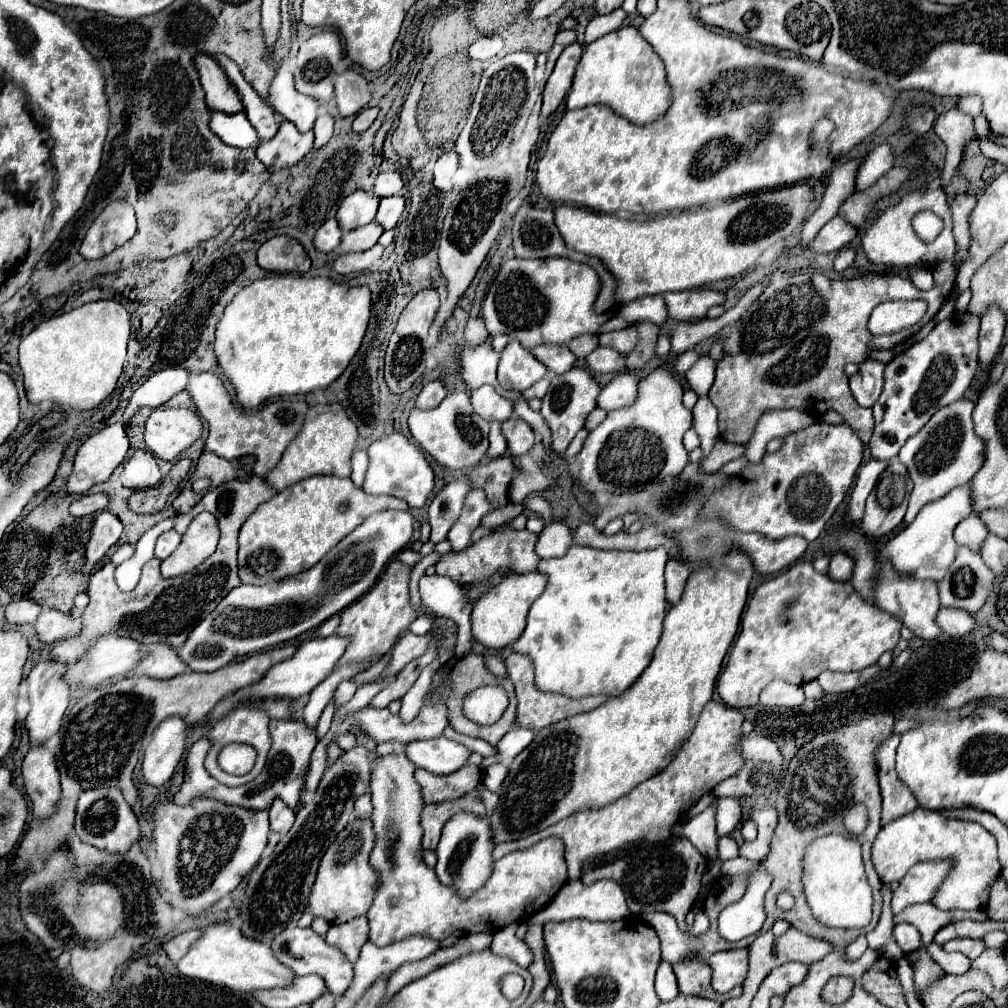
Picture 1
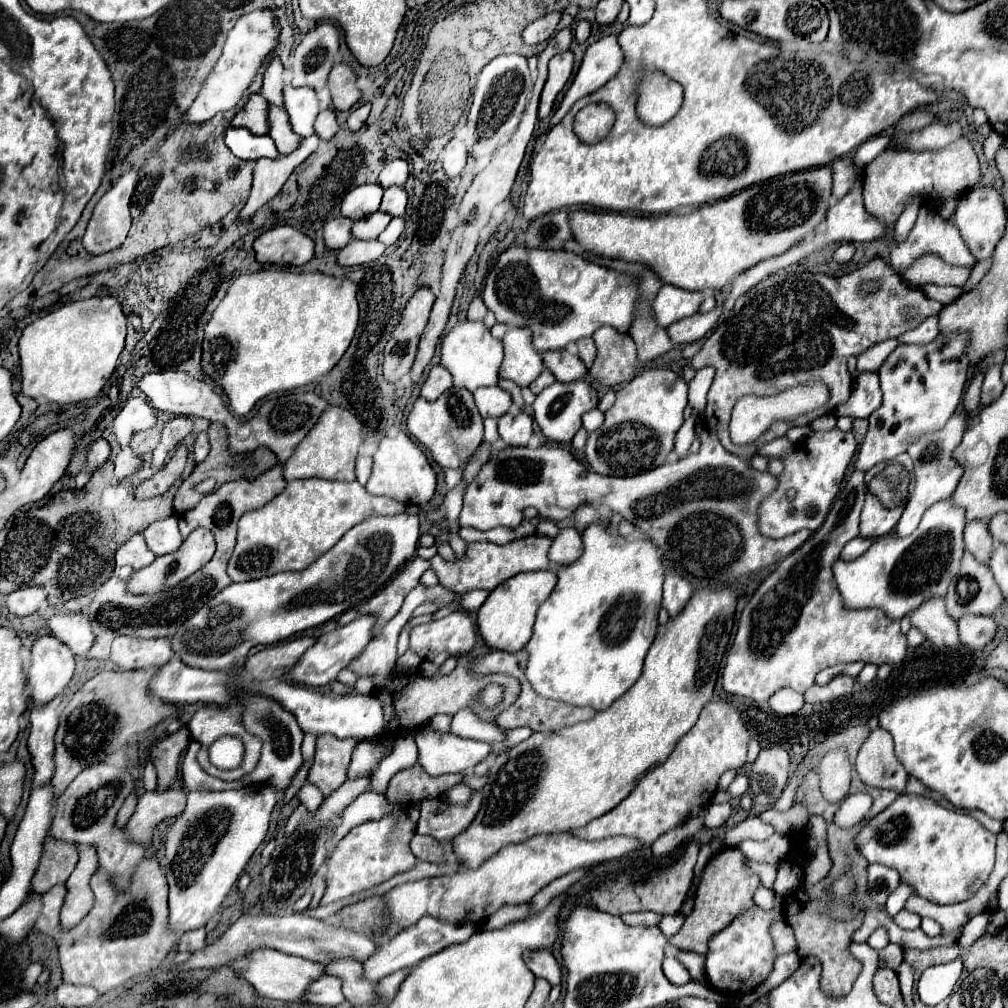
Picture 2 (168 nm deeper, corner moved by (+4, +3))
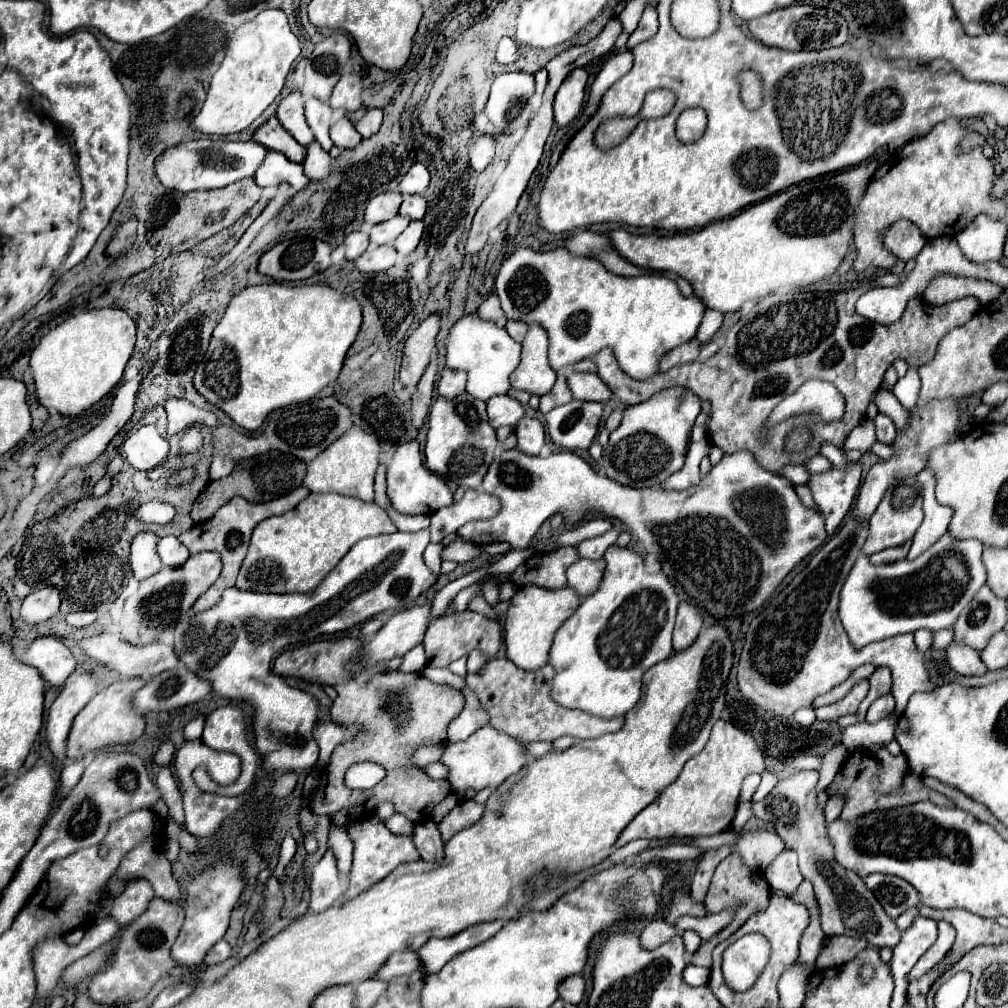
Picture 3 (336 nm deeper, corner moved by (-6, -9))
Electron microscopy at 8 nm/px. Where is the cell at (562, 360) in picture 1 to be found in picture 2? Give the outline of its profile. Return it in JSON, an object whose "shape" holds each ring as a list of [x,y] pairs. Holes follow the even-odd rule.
{"shape":[[[551,350],[543,354],[543,364],[555,374],[559,382],[573,382],[587,374],[585,364],[579,356],[569,354],[567,350]]]}

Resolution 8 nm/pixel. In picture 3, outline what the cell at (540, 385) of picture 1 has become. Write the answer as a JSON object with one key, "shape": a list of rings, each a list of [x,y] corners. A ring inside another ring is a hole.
{"shape":[[[557,374],[557,382],[555,382],[555,386],[551,388],[551,392],[547,392],[545,396],[541,396],[541,406],[539,406],[539,410],[543,412],[543,414],[547,414],[549,410],[553,410],[555,406],[561,406],[561,404],[567,404],[567,402],[571,402],[573,400],[573,396],[571,396],[571,390],[569,390],[569,386],[567,386],[567,376],[565,374]]]}

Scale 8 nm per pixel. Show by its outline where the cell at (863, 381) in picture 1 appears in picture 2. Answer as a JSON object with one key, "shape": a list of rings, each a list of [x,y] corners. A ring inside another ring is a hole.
{"shape":[[[861,372],[855,380],[855,388],[847,404],[837,408],[837,416],[869,418],[873,410],[881,406],[881,388],[877,372]]]}

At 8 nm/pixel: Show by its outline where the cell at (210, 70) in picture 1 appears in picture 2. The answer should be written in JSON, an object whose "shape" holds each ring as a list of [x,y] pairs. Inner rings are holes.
{"shape":[[[261,94],[249,96],[245,108],[241,108],[233,120],[231,126],[245,126],[253,134],[267,134],[267,100]]]}

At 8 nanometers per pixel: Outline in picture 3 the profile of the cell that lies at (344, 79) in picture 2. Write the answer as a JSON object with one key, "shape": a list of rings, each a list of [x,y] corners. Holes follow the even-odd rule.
{"shape":[[[343,74],[331,94],[331,108],[359,110],[361,108],[361,76]]]}

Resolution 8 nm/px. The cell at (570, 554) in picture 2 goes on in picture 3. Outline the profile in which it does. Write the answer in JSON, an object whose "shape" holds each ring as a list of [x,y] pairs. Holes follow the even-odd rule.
{"shape":[[[581,558],[579,562],[571,564],[567,570],[567,584],[579,592],[579,596],[589,596],[597,586],[601,584],[605,572],[605,562],[603,560],[587,560]]]}

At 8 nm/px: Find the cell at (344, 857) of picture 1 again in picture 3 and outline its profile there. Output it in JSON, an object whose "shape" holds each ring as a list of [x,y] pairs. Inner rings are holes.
{"shape":[[[371,816],[367,820],[351,824],[347,828],[347,834],[349,834],[349,838],[355,846],[355,854],[353,854],[353,868],[351,868],[351,874],[349,874],[349,890],[337,904],[343,904],[343,902],[355,898],[357,894],[361,894],[363,890],[371,888],[375,882],[389,876],[401,862],[411,862],[411,860],[419,858],[417,848],[413,846],[413,838],[391,834],[387,830],[387,826],[377,816]]]}

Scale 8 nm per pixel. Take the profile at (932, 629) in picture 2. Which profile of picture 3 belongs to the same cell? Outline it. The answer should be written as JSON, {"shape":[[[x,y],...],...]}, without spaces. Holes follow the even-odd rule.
{"shape":[[[951,642],[947,646],[947,660],[951,664],[951,668],[963,676],[983,676],[987,674],[987,666],[981,662],[981,656],[977,650],[965,646],[965,644],[957,644]]]}

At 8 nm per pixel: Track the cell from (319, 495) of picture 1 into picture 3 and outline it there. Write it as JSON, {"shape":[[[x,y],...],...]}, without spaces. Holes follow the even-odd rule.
{"shape":[[[309,494],[297,508],[255,526],[249,552],[235,586],[251,592],[311,592],[337,566],[349,548],[367,536],[397,532],[387,512],[375,502],[341,494]]]}

